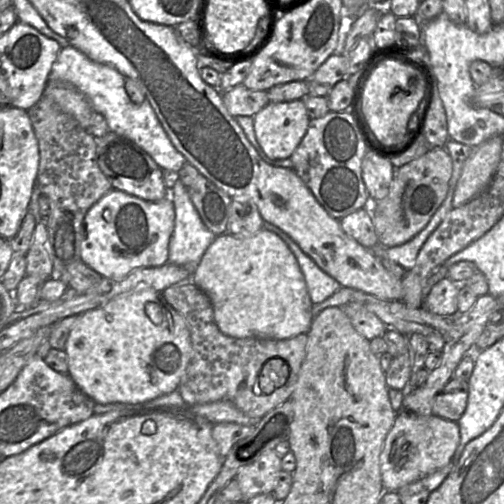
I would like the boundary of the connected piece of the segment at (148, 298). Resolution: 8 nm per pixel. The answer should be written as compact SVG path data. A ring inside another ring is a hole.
M151 287L136 288L133 291L129 291L114 297L104 306L88 310L80 315L77 315L78 319L69 332L64 349L68 357L68 375L71 377L77 387L84 394L90 397L96 404L141 404L143 402L153 400L159 396L171 393L179 387L192 357L190 332L183 316L167 303L161 293L162 292L158 292Z

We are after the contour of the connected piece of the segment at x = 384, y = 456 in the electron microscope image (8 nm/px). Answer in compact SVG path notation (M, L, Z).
M400 411L386 436L380 455L382 483L385 491L397 492L401 487L420 480L453 462L460 443L457 422L436 415L417 415Z

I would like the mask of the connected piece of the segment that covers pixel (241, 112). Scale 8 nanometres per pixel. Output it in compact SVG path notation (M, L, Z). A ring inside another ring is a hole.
M243 84L222 92L222 100L233 117L253 117L269 103L267 91L249 90Z

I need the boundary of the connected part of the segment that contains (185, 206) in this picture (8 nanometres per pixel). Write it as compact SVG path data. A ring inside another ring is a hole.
M178 179L169 196L174 205L174 229L169 242L168 263L188 268L193 274L203 254L217 237L202 222L187 188Z

